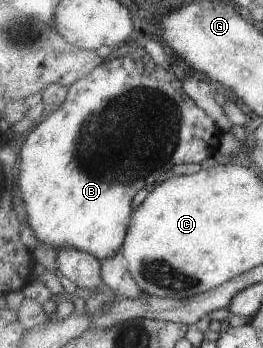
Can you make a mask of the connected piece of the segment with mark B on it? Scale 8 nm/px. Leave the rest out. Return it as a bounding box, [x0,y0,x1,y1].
[17,46,223,261]

